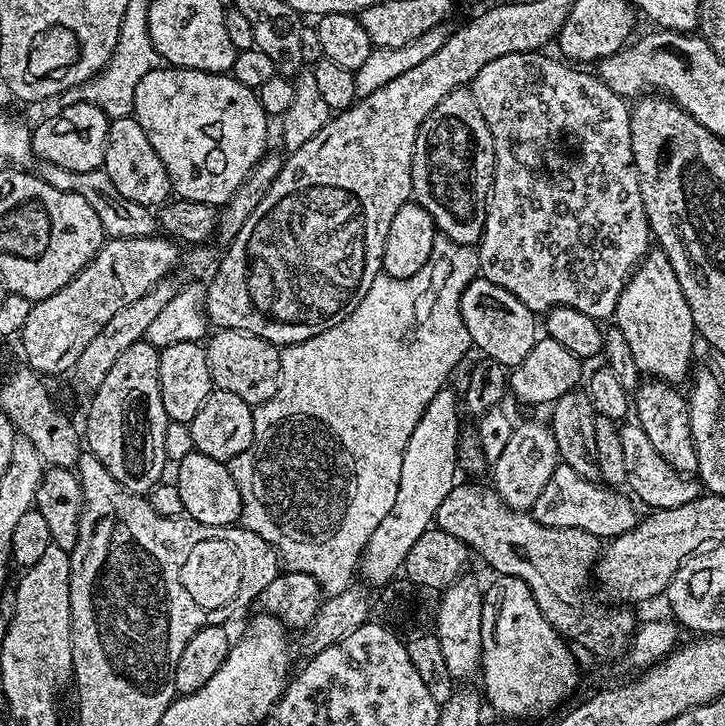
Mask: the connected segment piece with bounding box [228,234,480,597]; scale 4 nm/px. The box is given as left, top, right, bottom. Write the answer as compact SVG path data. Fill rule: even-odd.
M437 234L429 260L413 277L399 280L385 274L376 276L370 290L366 290L362 302L358 302L356 309L345 320L338 322L338 326L306 342L287 345L280 354L280 388L274 398L253 407L254 438L250 446L246 446L246 450L242 450L242 454L235 456L228 464L230 474L238 486L238 494L242 494L240 520L243 527L270 542L287 571L310 574L314 582L318 582L325 597L342 594L342 590L353 587L352 575L357 575L370 534L374 534L378 522L382 522L382 518L390 514L390 506L394 506L394 498L398 498L398 482L402 478L402 454L406 450L406 442L410 442L410 434L414 434L414 426L418 426L418 418L422 418L434 394L438 394L438 390L449 383L448 375L463 362L468 348L473 347L470 330L466 330L466 322L462 322L460 299L466 286L470 286L470 282L477 279L479 270L480 253L473 245L459 244Z

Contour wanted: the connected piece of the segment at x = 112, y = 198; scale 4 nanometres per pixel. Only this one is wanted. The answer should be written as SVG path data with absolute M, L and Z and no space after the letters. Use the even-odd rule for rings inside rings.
M45 160L39 161L35 166L35 175L41 176L46 183L54 186L54 190L66 190L70 194L78 194L78 198L86 198L86 203L93 208L94 214L98 214L98 222L102 222L105 237L125 240L157 235L157 213L138 202L130 202L130 198L123 194L118 194L114 182L110 182L110 174L106 174L103 168L95 168L89 172L71 172Z

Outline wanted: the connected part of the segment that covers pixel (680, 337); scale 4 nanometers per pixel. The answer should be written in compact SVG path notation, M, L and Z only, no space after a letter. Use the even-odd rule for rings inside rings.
M649 251L648 255L636 265L632 275L628 277L628 285L624 287L618 298L614 324L625 335L627 345L634 354L634 361L645 377L676 386L681 383L679 380L684 375L685 377L689 375L693 367L692 343L697 343L698 340L696 327L694 318L690 314L690 306L686 306L686 294L682 294L682 286L678 286L678 274L674 274L674 266L670 266L664 252Z

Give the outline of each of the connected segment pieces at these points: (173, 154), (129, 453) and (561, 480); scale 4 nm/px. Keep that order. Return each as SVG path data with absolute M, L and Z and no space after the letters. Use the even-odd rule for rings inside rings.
M161 66L150 70L138 90L134 90L134 115L146 130L154 154L162 158L172 191L179 199L223 206L235 194L252 168L266 155L270 117L262 110L260 97L253 89L242 86L231 74L199 72L189 68Z
M139 340L129 346L110 366L110 374L102 378L102 386L91 393L92 405L88 408L87 451L93 452L114 474L126 490L137 494L151 493L165 479L164 464L169 463L166 454L166 426L169 419L162 406L162 394L158 382L158 358L160 349L147 341Z
M561 462L556 465L554 474L550 474L550 482L546 482L546 490L538 494L538 502L534 502L530 514L542 526L586 530L601 538L621 536L638 523L638 515L636 516L637 505L633 497L628 494L623 496L620 492L623 491L582 478L582 474L574 474L570 466Z

